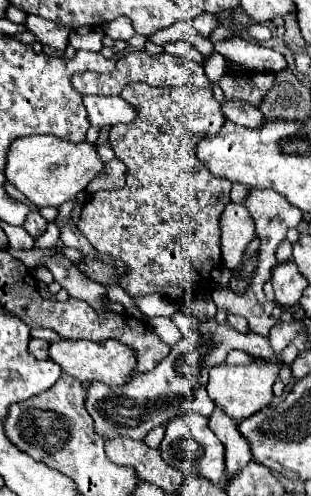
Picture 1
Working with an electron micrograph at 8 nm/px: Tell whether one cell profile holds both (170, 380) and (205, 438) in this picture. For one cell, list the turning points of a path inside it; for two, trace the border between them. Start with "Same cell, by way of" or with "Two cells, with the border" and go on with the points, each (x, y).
Two cells, with the border (165, 425), (169, 424), (170, 420), (180, 417), (185, 413)

